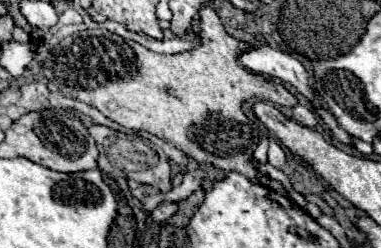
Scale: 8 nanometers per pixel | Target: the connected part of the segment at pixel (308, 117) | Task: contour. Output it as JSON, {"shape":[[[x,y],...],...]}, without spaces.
{"shape":[[[297,104],[292,111],[292,118],[298,123],[305,124],[305,126],[311,128],[318,124],[317,115],[312,109],[310,110],[301,104]]]}

